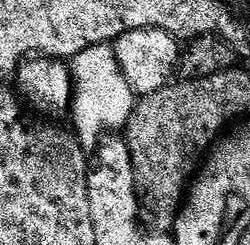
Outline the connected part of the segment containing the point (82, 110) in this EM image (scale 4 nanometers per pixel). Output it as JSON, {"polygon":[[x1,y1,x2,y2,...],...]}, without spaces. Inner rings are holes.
{"polygon":[[111,45,86,48,77,58,71,59,70,69,73,84,71,125,74,127,76,137,84,145,85,151,92,152,99,147,109,132,120,132,127,127,130,116,136,109,138,96,130,88,116,59,115,49]]}

